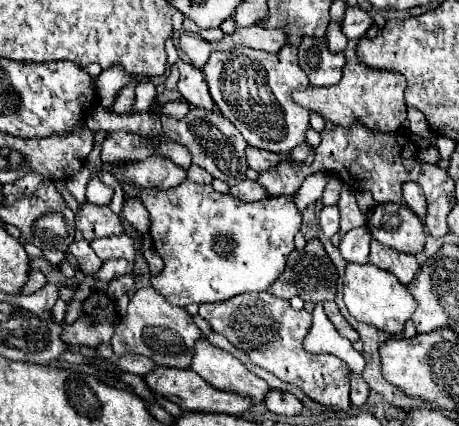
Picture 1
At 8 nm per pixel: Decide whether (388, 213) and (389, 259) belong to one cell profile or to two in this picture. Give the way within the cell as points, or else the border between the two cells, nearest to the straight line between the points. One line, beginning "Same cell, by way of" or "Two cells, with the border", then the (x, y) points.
Two cells, with the border (373, 239), (377, 240), (380, 244), (382, 244), (382, 246), (387, 246), (388, 248), (397, 250), (398, 252), (420, 256)

